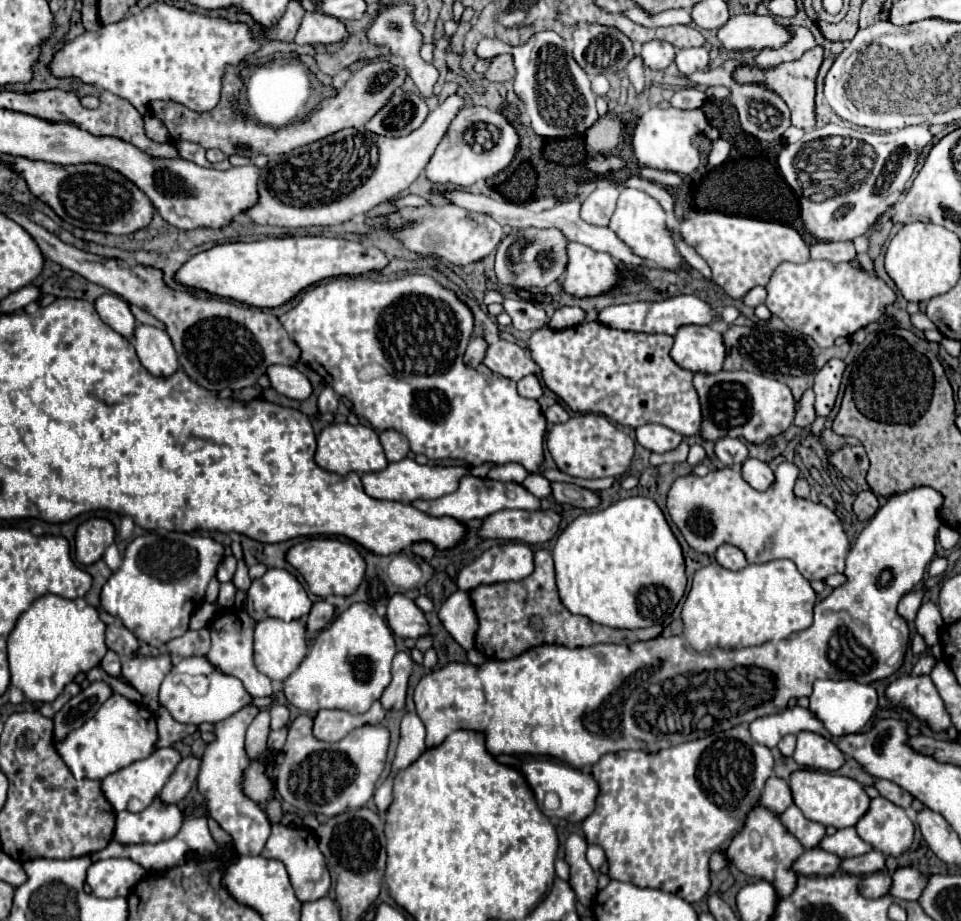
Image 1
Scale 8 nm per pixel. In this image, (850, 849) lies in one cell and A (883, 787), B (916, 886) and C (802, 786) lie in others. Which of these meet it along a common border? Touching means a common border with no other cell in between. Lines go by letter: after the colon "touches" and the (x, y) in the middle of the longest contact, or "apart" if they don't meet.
A: apart
B: apart
C: touches (846, 827)

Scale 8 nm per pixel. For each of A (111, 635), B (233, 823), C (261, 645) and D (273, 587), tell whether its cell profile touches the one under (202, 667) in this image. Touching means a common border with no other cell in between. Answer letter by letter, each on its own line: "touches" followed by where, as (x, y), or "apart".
A: apart
B: touches (232, 714)
C: apart
D: apart

